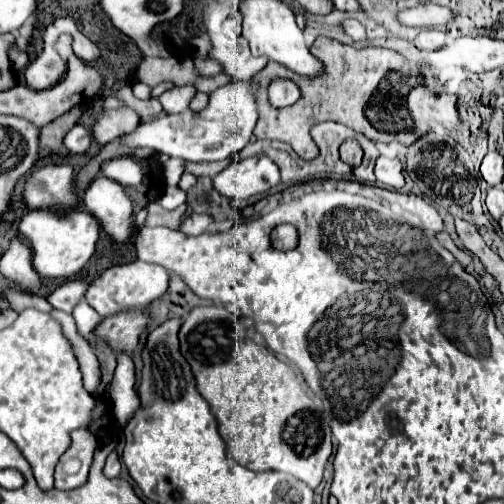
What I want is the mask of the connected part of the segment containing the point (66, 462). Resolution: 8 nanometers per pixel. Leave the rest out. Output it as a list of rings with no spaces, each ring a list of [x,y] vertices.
[[[80,428],[74,430],[70,436],[72,436],[72,446],[62,454],[56,466],[56,476],[54,476],[56,490],[72,490],[84,484],[94,458],[96,438],[90,430]]]

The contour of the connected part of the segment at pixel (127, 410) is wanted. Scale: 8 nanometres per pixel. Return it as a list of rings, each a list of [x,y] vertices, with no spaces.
[[[128,356],[118,358],[114,370],[114,380],[110,386],[110,412],[120,426],[126,426],[132,420],[132,414],[140,408],[140,396],[136,392],[134,362]]]

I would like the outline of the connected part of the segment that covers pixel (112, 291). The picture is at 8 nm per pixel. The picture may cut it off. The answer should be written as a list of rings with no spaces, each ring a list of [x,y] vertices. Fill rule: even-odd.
[[[134,260],[130,264],[120,264],[120,266],[112,266],[108,270],[104,270],[86,290],[84,300],[100,314],[100,316],[108,316],[108,314],[116,314],[120,310],[128,310],[128,308],[144,308],[148,306],[152,300],[160,298],[166,288],[168,288],[168,270],[158,266],[158,264],[148,264],[142,260]]]

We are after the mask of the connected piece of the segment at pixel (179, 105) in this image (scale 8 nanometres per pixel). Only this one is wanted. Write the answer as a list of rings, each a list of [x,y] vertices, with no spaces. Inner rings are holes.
[[[192,84],[174,86],[172,90],[168,90],[160,96],[160,102],[164,106],[164,111],[169,114],[176,114],[185,111],[194,96],[196,96],[196,88]]]

